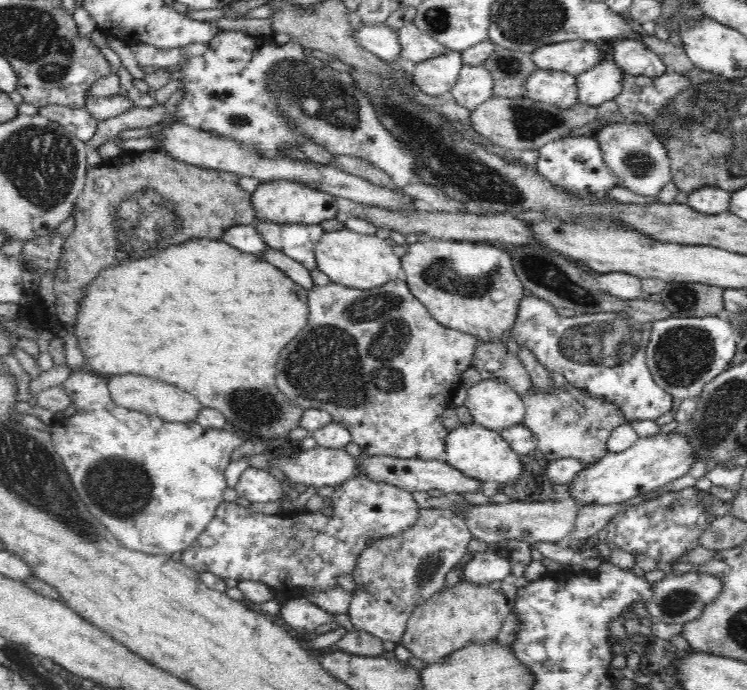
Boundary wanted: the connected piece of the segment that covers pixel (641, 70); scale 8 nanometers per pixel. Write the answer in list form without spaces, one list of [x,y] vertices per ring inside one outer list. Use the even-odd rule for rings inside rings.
[[[616,39],[612,44],[614,63],[632,76],[656,78],[667,73],[666,64],[660,56],[650,51],[642,41],[635,39]]]

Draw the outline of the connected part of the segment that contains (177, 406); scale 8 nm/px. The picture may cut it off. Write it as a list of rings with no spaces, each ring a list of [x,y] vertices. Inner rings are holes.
[[[118,374],[106,378],[112,400],[124,408],[156,415],[166,422],[192,422],[203,406],[194,395],[160,379],[140,374]]]

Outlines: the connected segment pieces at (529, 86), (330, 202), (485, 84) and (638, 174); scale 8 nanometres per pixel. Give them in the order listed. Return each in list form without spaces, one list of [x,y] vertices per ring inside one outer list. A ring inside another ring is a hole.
[[[538,69],[525,85],[524,97],[567,109],[577,102],[576,77]]]
[[[267,180],[258,184],[251,195],[256,220],[260,221],[272,221],[276,224],[320,224],[323,220],[334,218],[338,212],[336,200],[330,193],[302,186],[298,181]]]
[[[464,65],[450,95],[460,106],[471,111],[493,97],[493,87],[493,77],[483,65]]]
[[[612,124],[606,125],[594,135],[603,159],[612,174],[615,174],[621,186],[640,196],[657,196],[673,180],[670,156],[662,141],[656,139],[654,129],[647,124]]]

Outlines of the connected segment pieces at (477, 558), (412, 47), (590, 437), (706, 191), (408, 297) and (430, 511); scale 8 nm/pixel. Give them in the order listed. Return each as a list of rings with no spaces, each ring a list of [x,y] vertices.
[[[478,552],[462,567],[461,580],[470,584],[511,580],[512,565],[507,559],[499,558],[492,552]]]
[[[414,23],[397,31],[403,60],[422,63],[435,56],[442,56],[451,51],[437,42],[430,34],[422,33]]]
[[[568,383],[568,390],[552,388],[552,392],[537,392],[533,386],[522,396],[526,409],[523,423],[536,435],[536,452],[544,452],[550,461],[575,458],[588,465],[610,453],[606,441],[612,430],[627,422],[623,412],[609,400],[587,394]]]
[[[702,186],[689,193],[687,205],[700,214],[720,214],[729,210],[731,191],[714,186]]]
[[[403,277],[379,288],[372,288],[370,291],[348,288],[346,285],[335,283],[326,284],[326,286],[314,285],[310,290],[307,290],[307,303],[309,306],[308,324],[302,328],[302,332],[298,336],[294,336],[290,340],[290,344],[278,356],[278,364],[276,364],[276,386],[280,392],[283,392],[284,396],[289,398],[289,403],[304,409],[319,408],[329,412],[335,423],[343,424],[351,432],[351,441],[360,446],[364,456],[384,455],[425,461],[443,459],[445,438],[448,434],[443,425],[443,414],[451,404],[453,394],[463,384],[462,373],[471,367],[479,338],[438,324],[438,321],[428,312],[424,304],[408,289],[408,283]]]
[[[420,508],[420,516],[416,524],[406,532],[380,538],[372,546],[368,546],[355,564],[353,578],[355,593],[352,597],[348,615],[358,631],[377,636],[383,642],[401,641],[414,608],[426,602],[431,596],[442,591],[446,574],[457,565],[468,552],[468,544],[473,539],[466,522],[452,510],[440,508]]]

